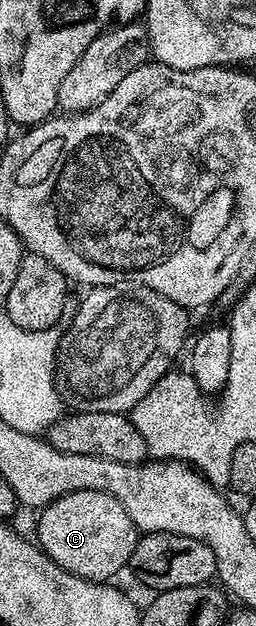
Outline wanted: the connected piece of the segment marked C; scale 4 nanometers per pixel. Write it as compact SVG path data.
M93 490L70 492L43 507L39 514L36 522L38 545L66 572L88 582L107 583L128 566L138 541L138 531L126 508L122 508L114 496Z

